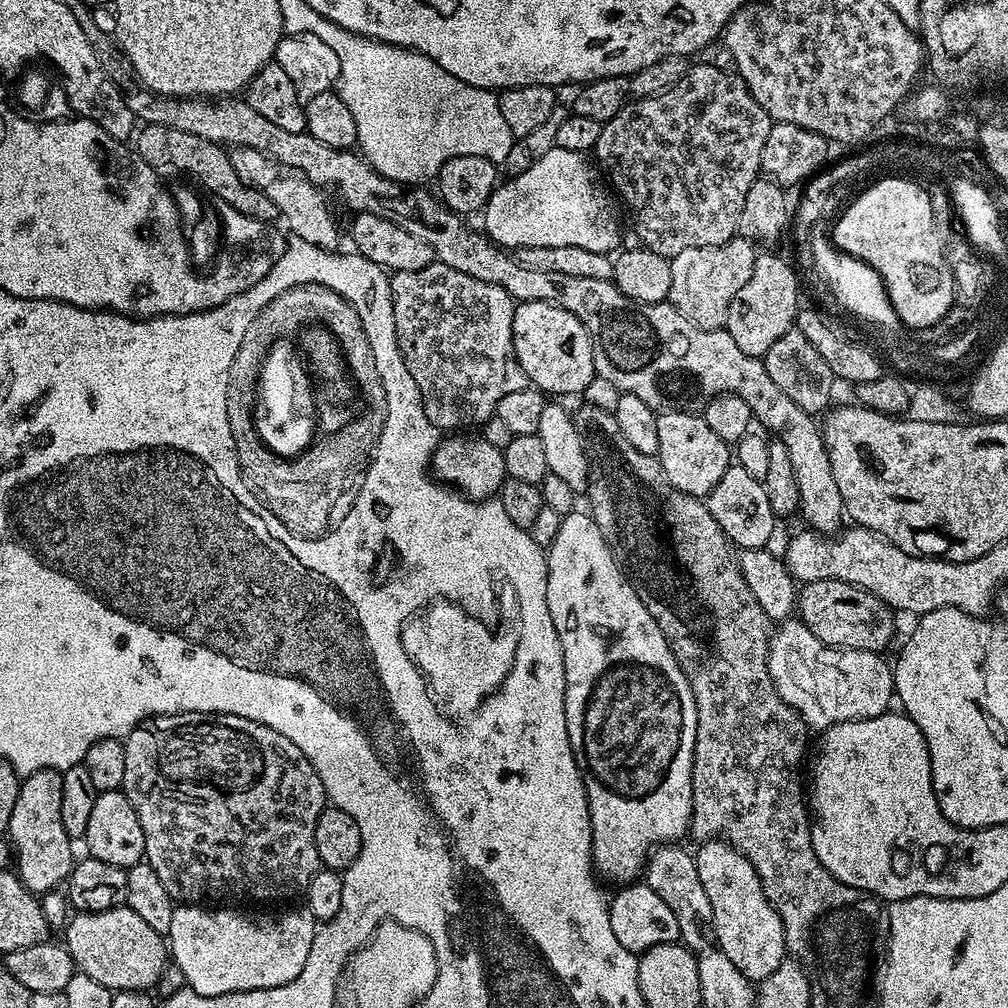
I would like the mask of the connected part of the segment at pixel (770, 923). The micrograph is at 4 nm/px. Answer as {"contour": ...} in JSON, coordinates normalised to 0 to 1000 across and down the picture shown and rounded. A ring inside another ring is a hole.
{"contour":[[[717,831],[699,833],[691,841],[694,842],[689,842],[688,845],[690,862],[692,863],[692,871],[696,873],[696,883],[700,883],[700,891],[704,893],[709,939],[716,946],[720,946],[720,950],[724,950],[724,954],[732,960],[740,971],[753,974],[764,970],[764,966],[768,966],[768,962],[772,962],[774,955],[780,951],[778,920],[776,919],[776,911],[770,906],[768,899],[756,883],[756,875],[752,871],[750,860]]]}

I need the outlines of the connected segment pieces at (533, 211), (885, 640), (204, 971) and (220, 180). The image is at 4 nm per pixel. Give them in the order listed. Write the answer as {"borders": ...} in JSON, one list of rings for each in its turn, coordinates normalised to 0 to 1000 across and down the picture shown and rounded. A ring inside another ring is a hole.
{"borders":[[[[548,147],[546,153],[542,153],[542,157],[534,157],[526,169],[501,178],[501,183],[499,180],[493,186],[478,207],[479,229],[487,241],[501,248],[526,244],[577,244],[577,248],[610,251],[616,245],[615,210],[611,207],[613,198],[597,175],[595,180],[594,173],[596,175],[592,164],[580,152]]],[[[813,575],[797,580],[790,592],[792,614],[817,639],[825,643],[846,643],[847,645],[859,645],[860,647],[876,648],[877,642],[885,635],[889,627],[889,619],[885,616],[886,604],[876,599],[867,589],[847,581],[843,577],[831,577],[830,575]]],[[[183,895],[173,903],[165,936],[169,941],[170,955],[176,956],[183,967],[182,975],[197,988],[215,988],[244,982],[264,982],[292,974],[292,970],[300,966],[300,958],[304,958],[304,949],[308,946],[314,924],[315,915],[305,899],[290,901],[275,913],[249,913],[242,905],[229,905],[226,899],[197,899]]],[[[143,123],[134,132],[134,139],[133,149],[148,165],[155,168],[156,172],[164,173],[163,171],[168,170],[167,172],[178,173],[194,180],[209,194],[228,200],[230,209],[244,216],[263,220],[275,217],[276,211],[272,200],[268,200],[261,186],[240,181],[240,177],[236,177],[236,169],[232,169],[229,154],[219,144],[204,137],[196,137],[196,133],[185,133],[185,129],[173,129],[173,125],[156,123]]]]}

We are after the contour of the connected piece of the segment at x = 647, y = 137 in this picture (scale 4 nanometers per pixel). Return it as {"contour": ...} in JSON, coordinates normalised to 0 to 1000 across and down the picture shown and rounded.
{"contour":[[[690,62],[684,66],[677,81],[673,81],[673,85],[661,89],[661,93],[653,93],[649,97],[641,97],[640,99],[628,98],[620,103],[616,111],[609,113],[609,117],[602,119],[598,123],[597,133],[593,133],[589,159],[596,168],[603,167],[604,176],[602,175],[602,178],[605,180],[606,186],[610,188],[618,201],[620,198],[627,205],[627,214],[631,217],[631,230],[635,233],[634,241],[649,252],[666,256],[677,252],[677,248],[695,246],[696,244],[716,244],[731,233],[732,216],[736,216],[736,204],[740,204],[740,192],[756,171],[754,165],[756,148],[760,146],[760,137],[764,134],[767,122],[768,120],[760,113],[760,109],[756,109],[756,105],[752,105],[752,101],[746,96],[734,74],[730,71],[708,69],[708,65],[700,65]]]}

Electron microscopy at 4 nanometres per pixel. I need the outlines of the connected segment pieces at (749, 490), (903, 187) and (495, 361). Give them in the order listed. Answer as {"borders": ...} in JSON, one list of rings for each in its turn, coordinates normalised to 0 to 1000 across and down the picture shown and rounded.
{"borders":[[[[729,458],[723,459],[720,470],[716,470],[712,482],[697,493],[698,501],[704,506],[708,518],[731,545],[762,544],[770,528],[772,513],[764,506],[764,494],[760,494],[758,477],[746,473],[742,467]]],[[[903,179],[899,183],[874,184],[872,188],[861,190],[857,198],[849,201],[849,206],[833,210],[833,219],[829,227],[824,228],[823,234],[830,246],[841,250],[856,261],[862,262],[874,274],[881,298],[884,300],[891,315],[899,323],[905,325],[923,325],[935,316],[940,310],[945,309],[944,297],[949,297],[948,281],[943,272],[943,266],[936,254],[935,244],[927,234],[924,223],[924,204],[920,188],[910,180]]],[[[430,260],[419,268],[403,268],[391,270],[387,274],[389,280],[389,299],[391,300],[391,323],[395,327],[395,343],[399,347],[399,355],[403,359],[403,367],[407,367],[411,379],[415,379],[415,387],[419,391],[419,403],[423,407],[423,415],[435,426],[464,427],[467,421],[479,423],[482,418],[492,412],[494,399],[502,395],[502,391],[514,391],[514,387],[525,384],[524,373],[518,367],[518,363],[512,354],[510,347],[510,308],[512,302],[508,294],[498,288],[498,284],[490,284],[486,280],[474,280],[474,276],[466,276],[466,272],[458,272],[458,268],[450,268],[446,264],[436,260]]]]}

